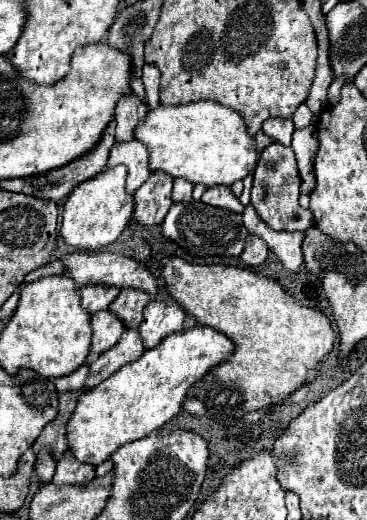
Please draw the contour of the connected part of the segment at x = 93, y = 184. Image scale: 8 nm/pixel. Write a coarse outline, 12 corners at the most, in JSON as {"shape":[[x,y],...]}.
{"shape":[[125,165],[71,191],[61,237],[85,251],[119,239],[133,215]]}

